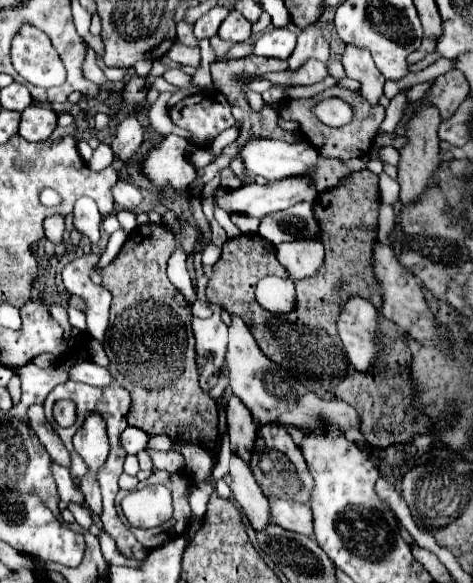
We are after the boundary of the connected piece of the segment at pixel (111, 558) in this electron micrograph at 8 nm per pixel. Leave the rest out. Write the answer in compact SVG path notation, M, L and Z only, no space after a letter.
M92 524L89 531L94 536L98 537L101 545L101 551L109 565L127 566L127 564L129 564L132 567L140 566L140 561L133 561L133 559L123 557L117 549L115 541L107 533L105 533L104 530L101 530L95 524Z

